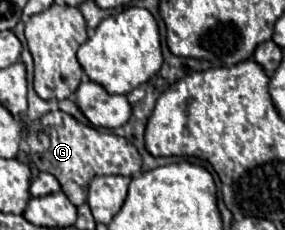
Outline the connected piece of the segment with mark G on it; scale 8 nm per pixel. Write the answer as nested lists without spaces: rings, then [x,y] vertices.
[[[60,110],[48,112],[38,120],[30,122],[26,126],[24,146],[26,154],[32,158],[38,170],[56,176],[62,186],[62,192],[74,206],[82,206],[86,202],[86,190],[94,176],[120,174],[134,178],[136,174],[140,174],[142,166],[142,158],[132,142],[116,134],[104,134],[92,126],[84,126]]]

